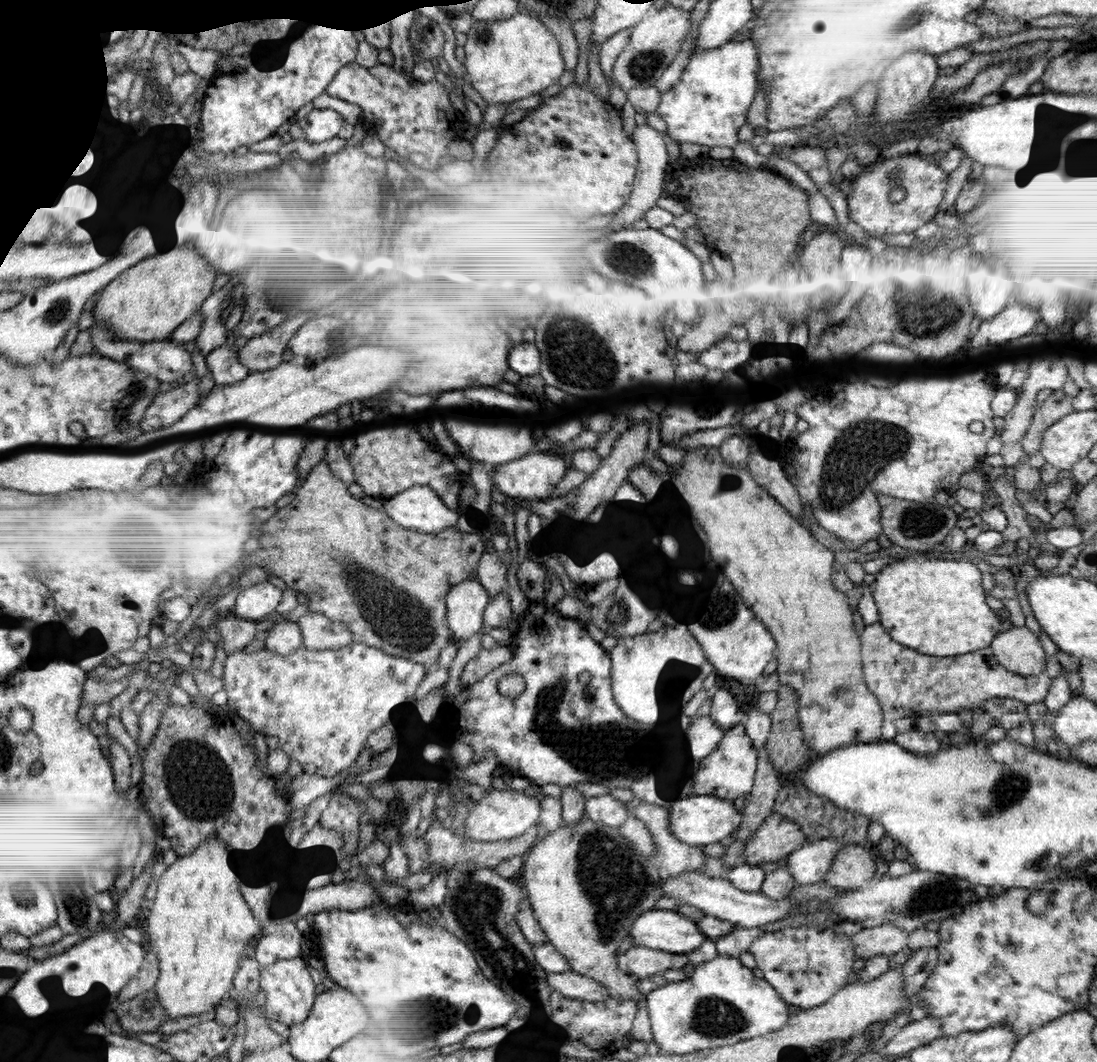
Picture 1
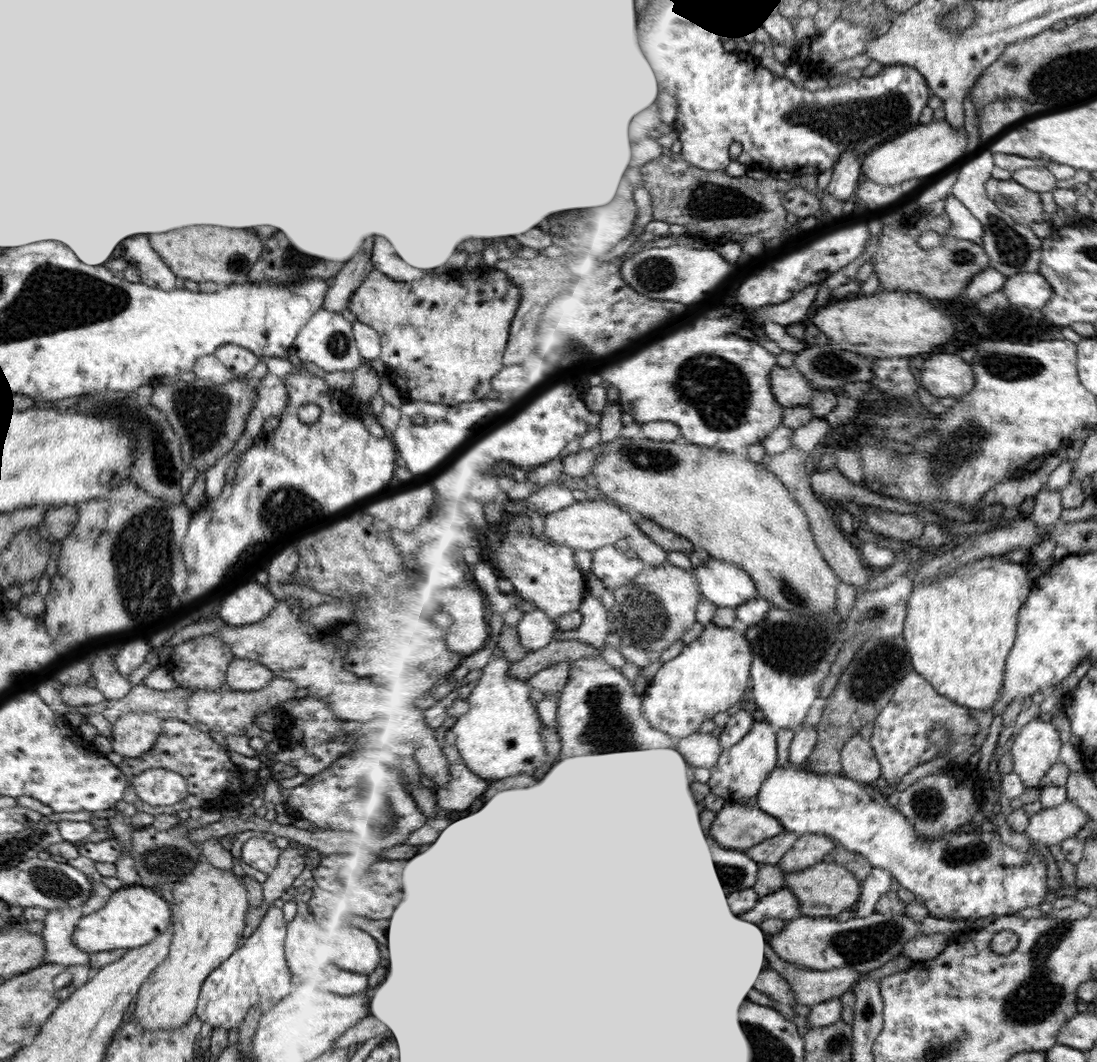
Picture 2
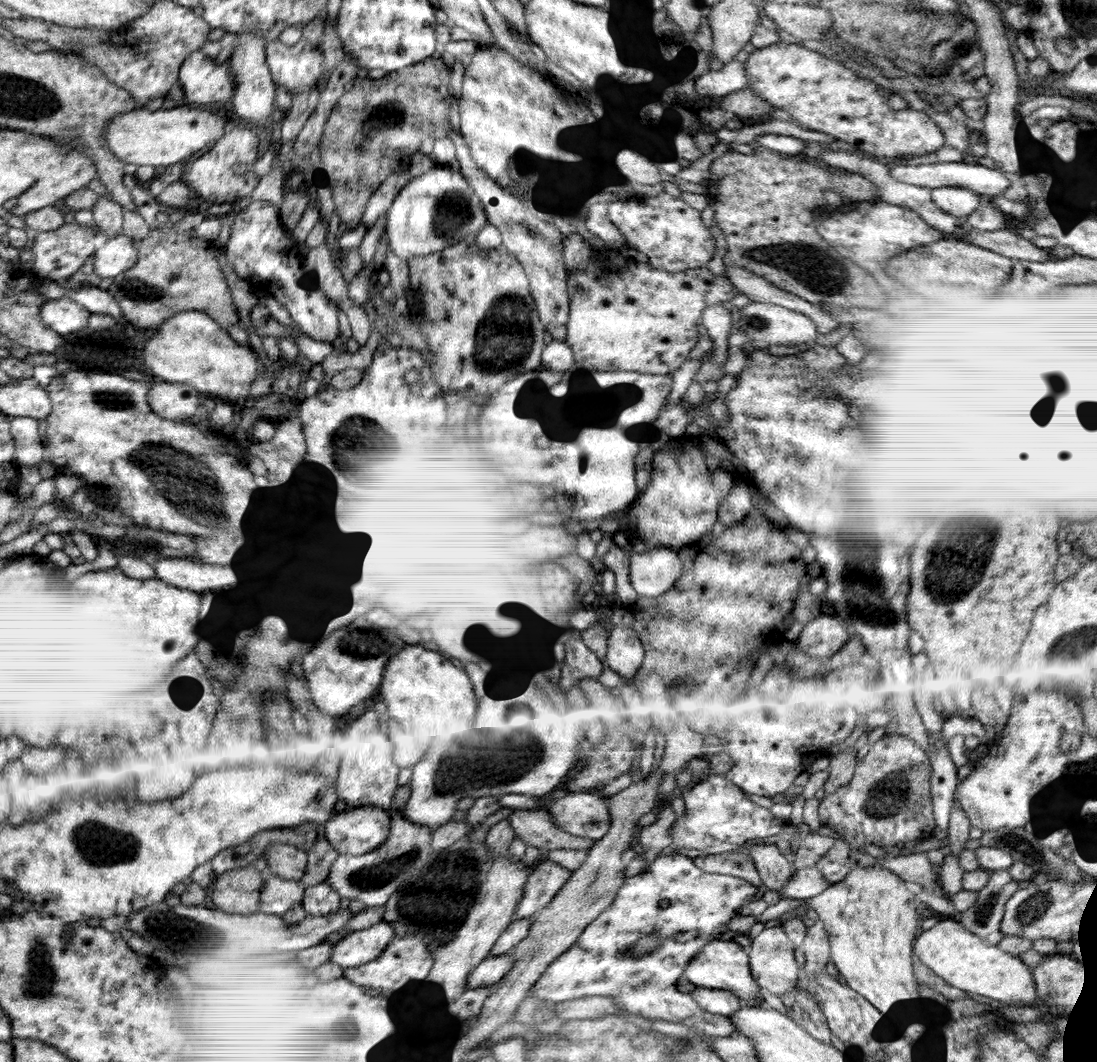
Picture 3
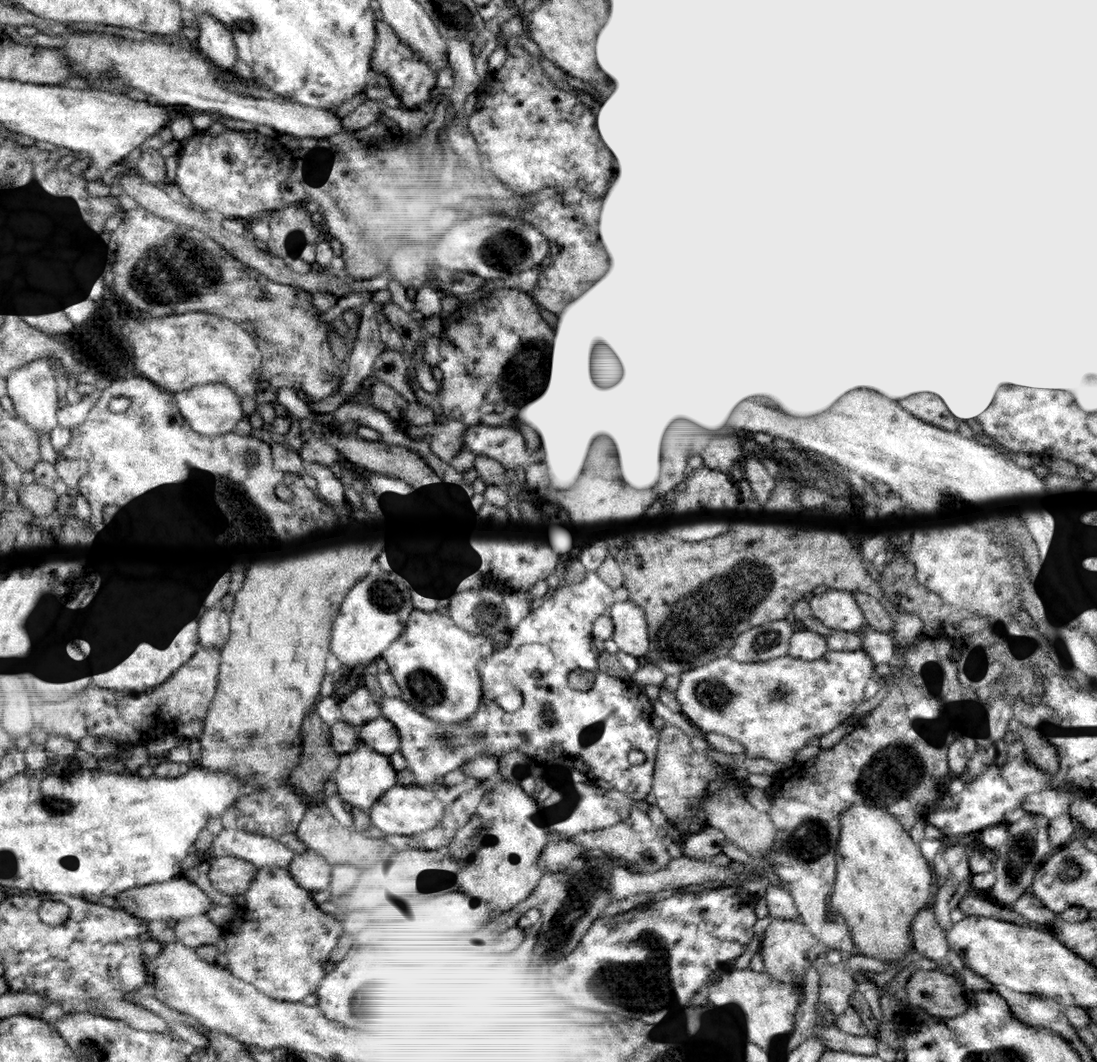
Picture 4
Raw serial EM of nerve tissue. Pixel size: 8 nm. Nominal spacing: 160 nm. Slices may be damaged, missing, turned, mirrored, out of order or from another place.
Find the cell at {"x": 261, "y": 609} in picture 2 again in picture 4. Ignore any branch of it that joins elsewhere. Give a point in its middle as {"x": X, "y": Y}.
{"x": 840, "y": 611}

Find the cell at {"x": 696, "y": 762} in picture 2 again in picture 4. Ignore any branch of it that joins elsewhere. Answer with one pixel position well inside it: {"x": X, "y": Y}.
{"x": 380, "y": 735}

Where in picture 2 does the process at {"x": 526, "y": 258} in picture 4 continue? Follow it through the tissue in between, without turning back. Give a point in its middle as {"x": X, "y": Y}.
{"x": 690, "y": 276}

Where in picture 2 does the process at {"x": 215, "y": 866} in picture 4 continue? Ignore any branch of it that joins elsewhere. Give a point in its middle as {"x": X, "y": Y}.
{"x": 822, "y": 890}

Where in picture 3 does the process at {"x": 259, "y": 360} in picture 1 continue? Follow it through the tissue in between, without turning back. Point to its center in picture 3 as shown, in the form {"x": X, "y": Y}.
{"x": 750, "y": 285}

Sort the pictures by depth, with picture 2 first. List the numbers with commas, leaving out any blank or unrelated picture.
2, 3, 1, 4

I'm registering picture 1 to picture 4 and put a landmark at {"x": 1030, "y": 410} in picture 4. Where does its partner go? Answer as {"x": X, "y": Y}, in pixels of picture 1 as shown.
{"x": 55, "y": 420}

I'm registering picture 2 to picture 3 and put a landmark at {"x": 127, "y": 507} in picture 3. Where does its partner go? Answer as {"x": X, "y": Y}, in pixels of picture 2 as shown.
{"x": 994, "y": 500}

